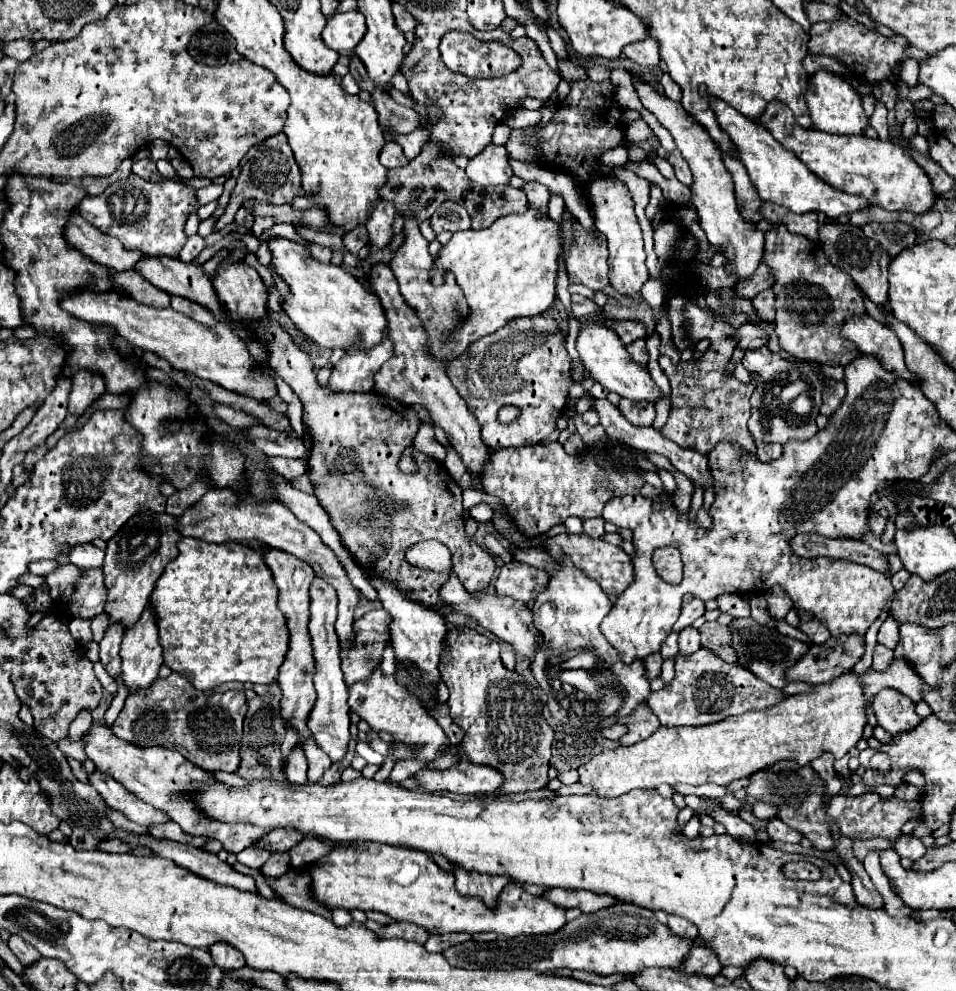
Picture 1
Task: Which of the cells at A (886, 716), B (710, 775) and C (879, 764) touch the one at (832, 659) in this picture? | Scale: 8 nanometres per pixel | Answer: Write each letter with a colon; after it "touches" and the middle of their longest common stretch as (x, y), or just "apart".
A: apart
B: touches (833, 679)
C: apart

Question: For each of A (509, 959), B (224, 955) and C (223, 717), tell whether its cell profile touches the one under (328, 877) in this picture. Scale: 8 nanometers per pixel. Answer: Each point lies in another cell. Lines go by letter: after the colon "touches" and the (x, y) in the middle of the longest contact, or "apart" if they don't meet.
A: touches (534, 934)
B: apart
C: apart

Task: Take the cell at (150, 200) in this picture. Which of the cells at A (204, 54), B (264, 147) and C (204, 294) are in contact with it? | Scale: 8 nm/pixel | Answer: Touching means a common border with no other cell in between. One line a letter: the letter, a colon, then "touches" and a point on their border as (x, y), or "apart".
A: apart
B: apart
C: touches (160, 255)

